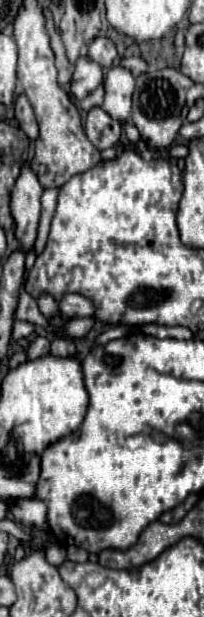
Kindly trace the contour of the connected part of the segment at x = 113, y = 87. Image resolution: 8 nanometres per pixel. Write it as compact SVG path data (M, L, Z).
M113 66L103 82L105 100L101 108L115 120L127 122L131 118L131 94L135 88L135 78L127 68Z

